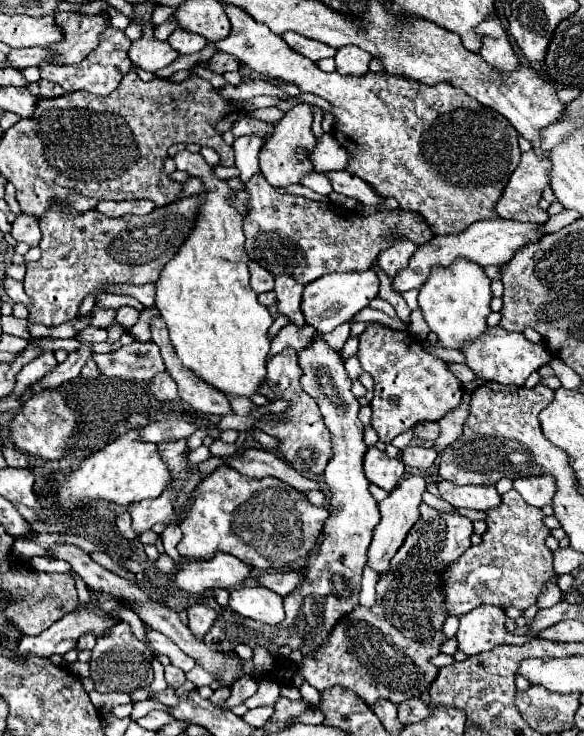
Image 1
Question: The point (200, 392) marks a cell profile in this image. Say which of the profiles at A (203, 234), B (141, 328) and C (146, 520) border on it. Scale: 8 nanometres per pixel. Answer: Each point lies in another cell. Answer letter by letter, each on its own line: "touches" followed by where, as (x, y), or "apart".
A: touches (187, 366)
B: touches (150, 330)
C: apart

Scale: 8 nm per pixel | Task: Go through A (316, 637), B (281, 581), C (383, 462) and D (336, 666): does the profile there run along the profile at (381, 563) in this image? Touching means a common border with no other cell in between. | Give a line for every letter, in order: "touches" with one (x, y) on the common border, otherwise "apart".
A: touches (372, 532)
B: apart
C: touches (397, 484)
D: touches (402, 543)

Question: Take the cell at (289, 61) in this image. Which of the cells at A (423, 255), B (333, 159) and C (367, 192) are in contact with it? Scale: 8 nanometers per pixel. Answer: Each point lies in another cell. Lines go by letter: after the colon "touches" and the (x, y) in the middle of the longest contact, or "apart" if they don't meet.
A: touches (466, 227)
B: touches (342, 148)
C: touches (366, 182)

